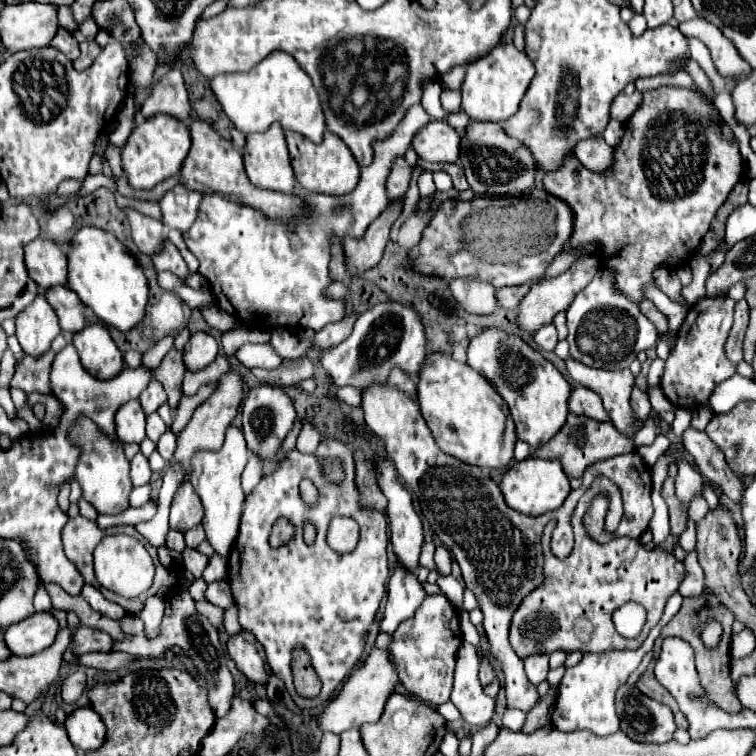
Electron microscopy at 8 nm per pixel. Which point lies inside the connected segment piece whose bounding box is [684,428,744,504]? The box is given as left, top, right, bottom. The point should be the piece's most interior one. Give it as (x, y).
(709, 458)

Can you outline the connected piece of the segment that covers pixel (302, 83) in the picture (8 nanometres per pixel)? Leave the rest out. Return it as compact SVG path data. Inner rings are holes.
M272 52L250 72L216 76L210 80L210 88L230 122L244 134L264 132L270 124L280 122L284 130L300 132L316 144L322 142L326 124L318 94L306 72L286 52Z

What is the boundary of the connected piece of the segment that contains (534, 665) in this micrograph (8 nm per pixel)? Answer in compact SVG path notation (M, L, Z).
M534 654L534 656L528 656L524 660L524 670L526 670L526 676L532 684L540 684L546 674L548 674L548 656L546 654Z

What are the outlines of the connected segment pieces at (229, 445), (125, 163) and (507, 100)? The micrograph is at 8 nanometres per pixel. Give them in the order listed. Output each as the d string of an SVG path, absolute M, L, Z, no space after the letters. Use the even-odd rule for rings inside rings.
M230 426L226 430L226 440L220 450L204 450L196 452L192 458L192 474L190 482L194 486L194 492L202 498L206 516L202 520L202 526L206 530L208 542L214 546L214 550L220 556L226 556L238 536L238 524L244 510L244 492L240 486L240 476L244 472L244 466L248 462L246 442L242 436L242 430L236 426Z
M166 114L148 118L146 122L138 124L132 130L130 138L126 140L126 144L120 150L122 170L128 178L128 184L134 190L152 190L162 180L176 176L180 172L180 166L182 166L182 160L186 158L188 148L190 148L190 132L188 132L186 124L182 124L180 120L174 120L172 116L166 116Z
M502 42L488 56L468 66L462 88L460 88L462 90L462 112L466 112L472 120L502 124L518 110L518 104L530 80L534 78L534 72L536 72L534 64L524 52L516 50L514 44Z

